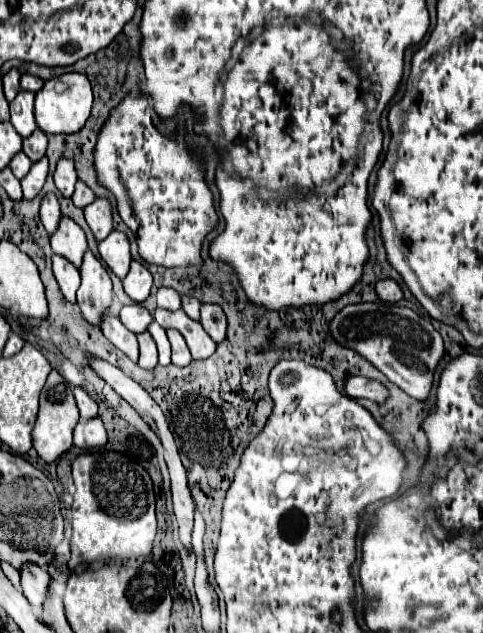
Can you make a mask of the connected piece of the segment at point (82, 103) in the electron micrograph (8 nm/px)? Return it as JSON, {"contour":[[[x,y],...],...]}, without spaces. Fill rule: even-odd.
{"contour":[[[65,73],[61,77],[53,77],[53,79],[45,81],[41,91],[35,93],[35,121],[37,121],[37,127],[47,135],[75,133],[89,119],[91,105],[93,105],[93,91],[91,91],[89,79],[83,73]]]}

